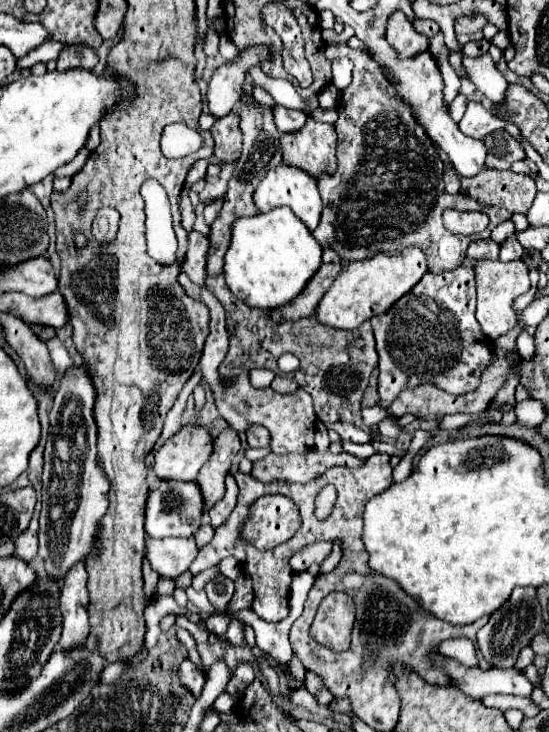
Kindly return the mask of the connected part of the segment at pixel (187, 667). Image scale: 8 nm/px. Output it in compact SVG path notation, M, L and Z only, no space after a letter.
M185 659L185 661L179 665L177 675L179 675L181 685L183 685L185 689L189 689L189 693L191 693L195 699L199 699L199 695L201 695L201 691L203 691L203 685L205 685L203 673L201 673L189 659Z

